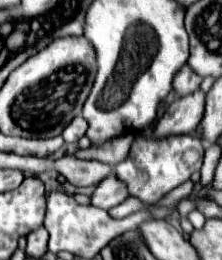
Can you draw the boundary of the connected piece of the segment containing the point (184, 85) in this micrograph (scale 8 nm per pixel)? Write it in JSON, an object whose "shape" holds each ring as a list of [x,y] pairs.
{"shape":[[[184,65],[184,69],[178,71],[178,75],[174,77],[174,91],[180,95],[180,97],[186,97],[190,93],[194,93],[198,87],[200,87],[200,77],[194,75],[194,71]]]}

